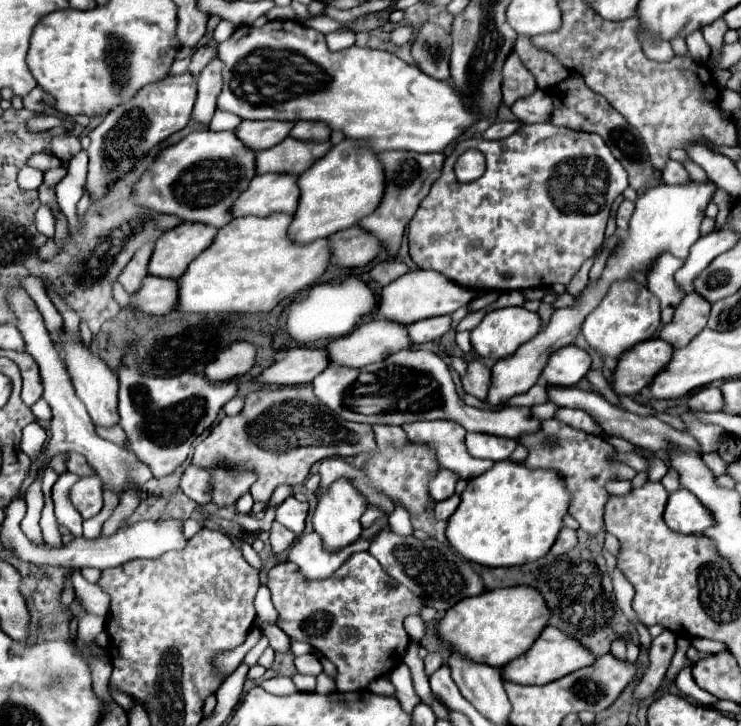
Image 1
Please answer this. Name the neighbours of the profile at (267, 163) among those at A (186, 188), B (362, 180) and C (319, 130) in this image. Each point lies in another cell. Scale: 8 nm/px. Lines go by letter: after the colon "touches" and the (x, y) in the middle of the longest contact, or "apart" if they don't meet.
A: touches (254, 164)
B: touches (315, 161)
C: touches (306, 141)

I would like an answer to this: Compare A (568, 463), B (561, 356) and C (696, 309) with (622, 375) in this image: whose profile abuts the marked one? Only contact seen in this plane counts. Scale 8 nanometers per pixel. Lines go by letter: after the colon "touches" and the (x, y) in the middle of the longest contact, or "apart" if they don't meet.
A: apart
B: apart
C: touches (665, 341)

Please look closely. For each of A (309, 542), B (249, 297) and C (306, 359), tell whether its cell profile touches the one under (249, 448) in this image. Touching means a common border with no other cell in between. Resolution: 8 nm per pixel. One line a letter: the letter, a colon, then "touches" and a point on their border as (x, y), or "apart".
A: apart
B: apart
C: touches (284, 385)

